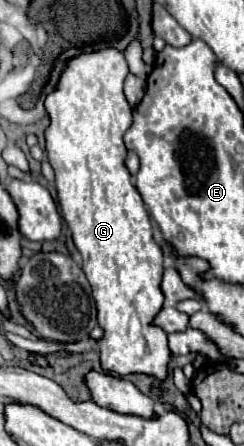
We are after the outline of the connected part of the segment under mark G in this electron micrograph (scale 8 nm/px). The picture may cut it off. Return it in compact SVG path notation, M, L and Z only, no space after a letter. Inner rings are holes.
M104 49L104 51L96 51L96 53L84 53L84 55L78 55L74 57L66 71L62 73L62 79L56 87L54 93L50 93L46 97L46 111L50 115L50 127L46 129L46 151L48 151L48 161L50 165L54 167L56 171L56 189L58 189L58 203L60 203L60 209L62 209L62 215L72 231L72 239L74 239L74 245L76 249L80 251L82 255L82 269L86 273L86 279L90 281L92 285L92 297L96 301L96 309L98 309L98 325L102 327L104 335L98 339L98 349L100 349L100 367L102 371L106 373L112 373L112 375L118 375L118 377L124 377L124 375L130 375L130 373L144 373L144 375L150 375L154 377L158 383L164 383L166 377L168 377L168 363L172 359L172 351L168 349L168 333L164 329L160 329L158 325L154 325L154 317L158 315L158 311L162 309L162 303L164 303L164 293L160 289L160 281L162 281L162 249L160 245L154 241L154 229L152 229L152 221L150 221L150 213L138 193L138 189L132 185L130 181L130 173L128 169L124 167L124 159L126 159L126 147L124 147L124 133L126 129L132 125L132 109L124 97L124 91L122 91L122 83L128 75L128 65L124 61L124 55L116 49Z

